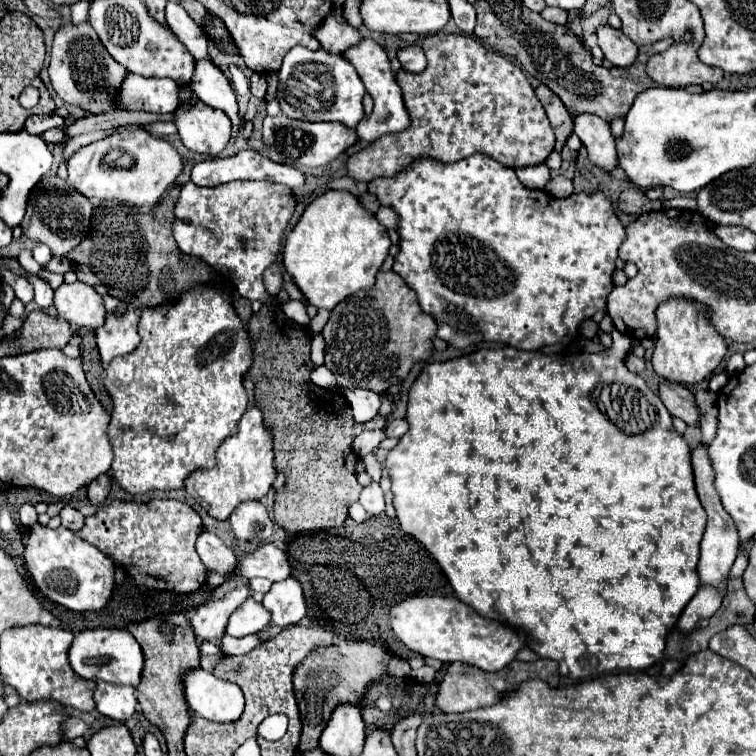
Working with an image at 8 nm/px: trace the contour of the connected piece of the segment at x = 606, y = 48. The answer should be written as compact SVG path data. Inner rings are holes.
M600 25L596 29L596 37L598 37L598 47L602 49L604 57L612 65L624 67L624 65L632 65L632 61L636 61L638 47L620 29L614 29L610 25Z

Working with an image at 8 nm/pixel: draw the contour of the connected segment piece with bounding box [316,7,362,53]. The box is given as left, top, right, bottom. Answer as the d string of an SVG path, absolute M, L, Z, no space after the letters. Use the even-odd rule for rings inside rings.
M336 7L324 25L316 29L316 39L328 53L344 53L348 47L356 45L362 35L358 29L350 27L342 17L342 7Z

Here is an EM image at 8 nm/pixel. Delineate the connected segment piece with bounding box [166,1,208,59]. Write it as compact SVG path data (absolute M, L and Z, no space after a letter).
M176 3L166 5L166 21L172 29L172 33L178 37L180 43L186 45L186 49L194 55L194 59L208 59L208 37L200 29L200 25L190 19L190 15Z

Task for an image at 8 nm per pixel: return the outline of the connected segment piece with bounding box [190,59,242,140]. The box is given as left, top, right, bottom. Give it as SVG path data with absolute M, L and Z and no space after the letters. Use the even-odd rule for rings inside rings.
M210 59L208 61L196 61L190 89L202 103L226 113L226 117L232 123L230 140L236 139L240 133L240 125L242 125L238 101L236 101L234 89L230 87L230 81Z

